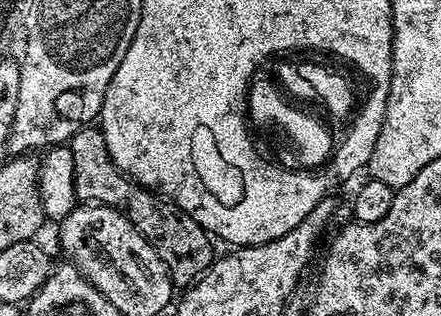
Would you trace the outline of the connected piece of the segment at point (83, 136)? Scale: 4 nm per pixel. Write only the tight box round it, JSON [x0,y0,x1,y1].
[68,124,216,288]

